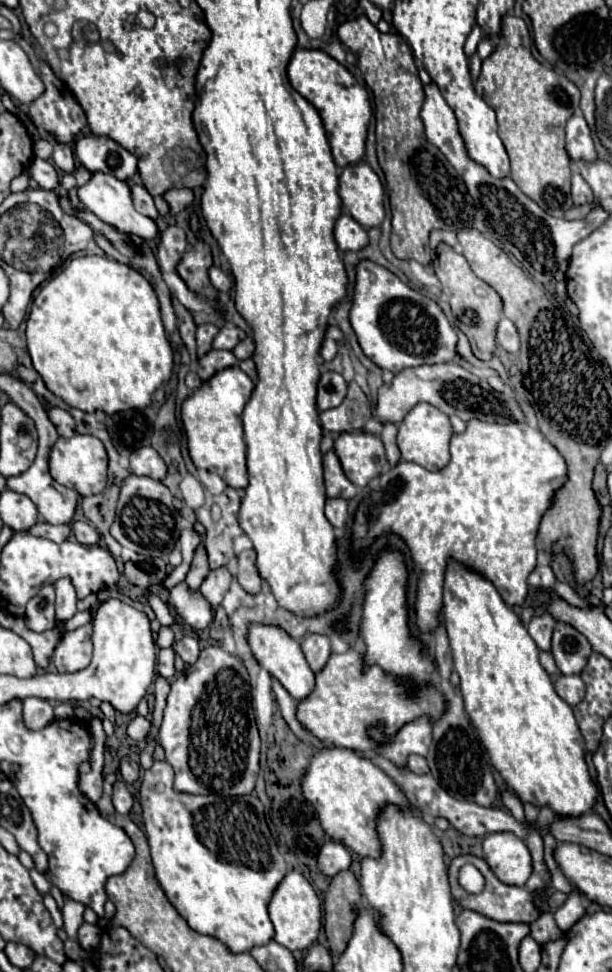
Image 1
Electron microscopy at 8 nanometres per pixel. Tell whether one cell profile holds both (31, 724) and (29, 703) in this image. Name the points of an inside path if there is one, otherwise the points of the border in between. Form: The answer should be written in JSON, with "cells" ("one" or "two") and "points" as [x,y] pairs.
{"cells":"one","points":[[29,714]]}

